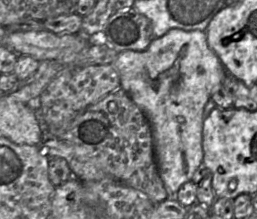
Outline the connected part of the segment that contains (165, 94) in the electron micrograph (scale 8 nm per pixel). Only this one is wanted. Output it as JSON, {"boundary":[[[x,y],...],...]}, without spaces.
{"boundary":[[[171,29],[160,38],[154,38],[150,45],[144,51],[126,50],[119,52],[113,62],[113,66],[117,70],[120,78],[120,87],[128,94],[132,101],[142,110],[145,114],[152,131],[154,153],[157,163],[160,178],[168,194],[168,199],[174,199],[179,188],[186,182],[192,181],[195,172],[202,167],[203,162],[203,149],[202,149],[202,129],[204,114],[203,110],[211,99],[211,95],[215,88],[222,85],[223,74],[226,70],[220,62],[216,54],[209,48],[206,33],[204,31],[184,31],[181,29]]]}

